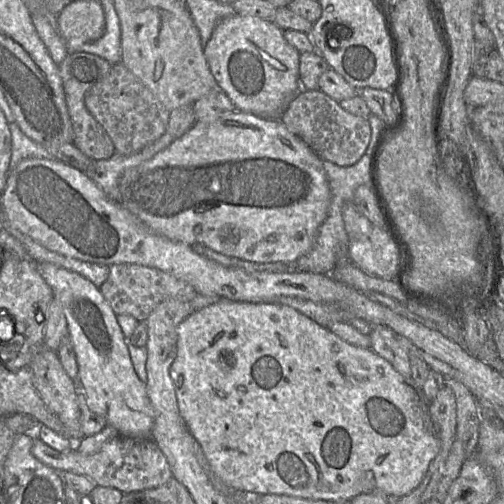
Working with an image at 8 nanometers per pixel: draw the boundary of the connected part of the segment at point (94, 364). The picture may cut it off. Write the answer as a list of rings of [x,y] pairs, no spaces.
[[[40,262],[38,263],[38,269],[42,277],[46,281],[46,283],[51,287],[53,291],[54,299],[57,299],[61,303],[61,306],[63,308],[63,312],[67,320],[67,330],[68,330],[67,334],[71,339],[73,349],[77,359],[78,387],[79,387],[79,390],[81,390],[86,396],[86,401],[90,410],[92,410],[97,415],[104,417],[106,419],[106,425],[110,425],[113,428],[115,428],[118,431],[119,435],[121,436],[134,438],[134,439],[151,438],[152,428],[154,425],[154,409],[147,395],[146,383],[139,379],[138,375],[134,370],[134,367],[130,358],[128,346],[127,346],[127,339],[125,338],[121,330],[121,327],[117,322],[117,315],[115,314],[110,304],[106,301],[106,299],[100,292],[100,289],[96,287],[91,281],[81,276],[80,274],[67,270],[63,267],[57,266],[52,263]]]

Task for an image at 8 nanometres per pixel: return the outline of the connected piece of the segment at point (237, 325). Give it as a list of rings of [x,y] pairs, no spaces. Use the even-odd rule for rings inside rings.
[[[220,298],[214,304],[208,305],[196,312],[188,315],[176,329],[177,332],[177,353],[176,357],[170,367],[170,377],[173,381],[177,405],[180,416],[185,421],[187,428],[200,445],[212,471],[214,474],[228,487],[236,491],[246,493],[267,495],[278,494],[288,495],[300,498],[307,498],[312,500],[326,500],[326,501],[350,501],[353,497],[362,493],[382,492],[391,499],[397,499],[410,494],[422,482],[426,475],[429,465],[436,457],[440,449],[440,438],[436,426],[434,425],[430,414],[428,402],[424,398],[423,391],[420,388],[415,388],[411,378],[405,378],[383,357],[375,353],[371,348],[361,348],[354,346],[331,332],[328,328],[323,327],[305,316],[298,310],[281,304],[281,303],[267,303],[259,302],[252,303],[246,301],[233,301],[227,298]]]

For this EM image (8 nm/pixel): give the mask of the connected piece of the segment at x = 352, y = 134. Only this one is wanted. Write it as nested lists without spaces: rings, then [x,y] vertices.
[[[302,90],[280,118],[287,129],[304,141],[322,160],[339,166],[353,165],[364,155],[371,137],[367,118],[345,111],[320,90]]]

